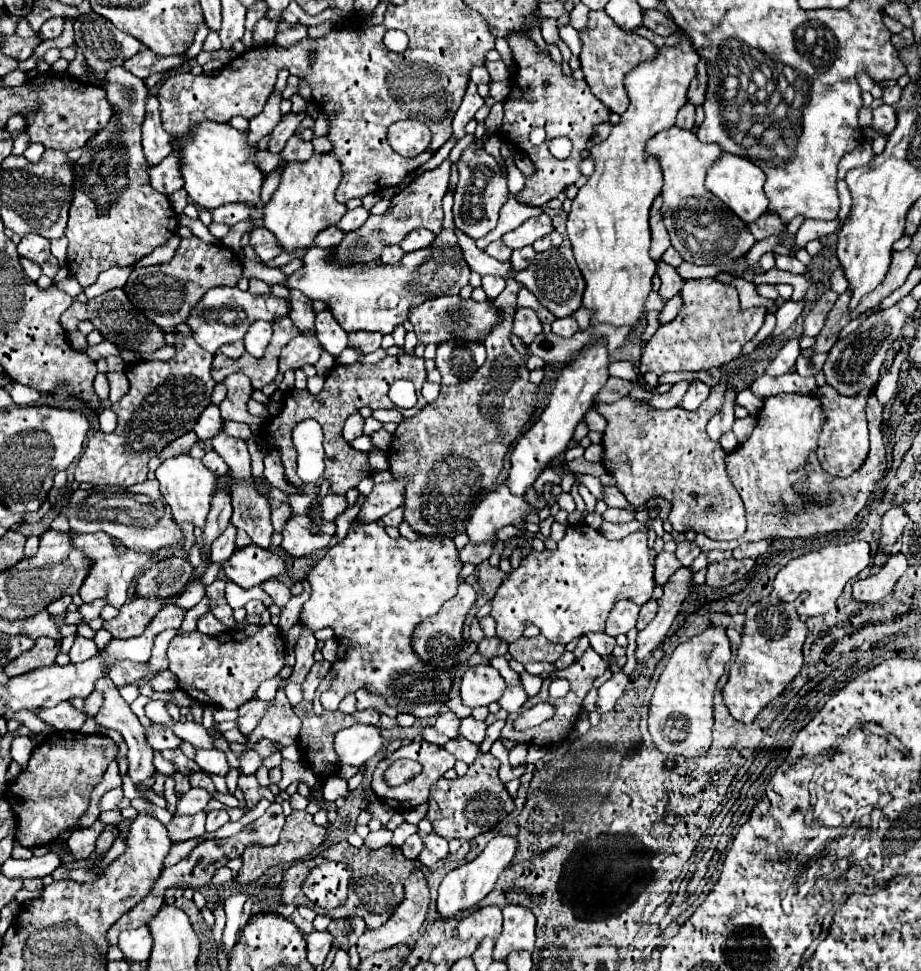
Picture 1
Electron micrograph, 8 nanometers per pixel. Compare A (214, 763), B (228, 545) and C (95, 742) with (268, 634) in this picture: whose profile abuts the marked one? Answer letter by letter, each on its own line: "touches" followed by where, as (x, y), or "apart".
A: apart
B: apart
C: apart

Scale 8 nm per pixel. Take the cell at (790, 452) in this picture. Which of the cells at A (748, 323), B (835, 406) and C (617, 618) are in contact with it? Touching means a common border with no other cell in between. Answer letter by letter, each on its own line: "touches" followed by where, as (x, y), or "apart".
A: apart
B: touches (821, 433)
C: apart

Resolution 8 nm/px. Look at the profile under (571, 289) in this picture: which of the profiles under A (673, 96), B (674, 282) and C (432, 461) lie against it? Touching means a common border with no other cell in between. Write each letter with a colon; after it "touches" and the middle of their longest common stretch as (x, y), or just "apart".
A: touches (579, 272)
B: apart
C: touches (517, 280)

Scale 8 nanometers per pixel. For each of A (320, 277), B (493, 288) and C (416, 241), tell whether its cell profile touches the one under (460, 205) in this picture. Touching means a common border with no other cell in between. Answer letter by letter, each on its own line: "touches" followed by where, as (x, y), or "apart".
A: touches (452, 210)
B: apart
C: apart

